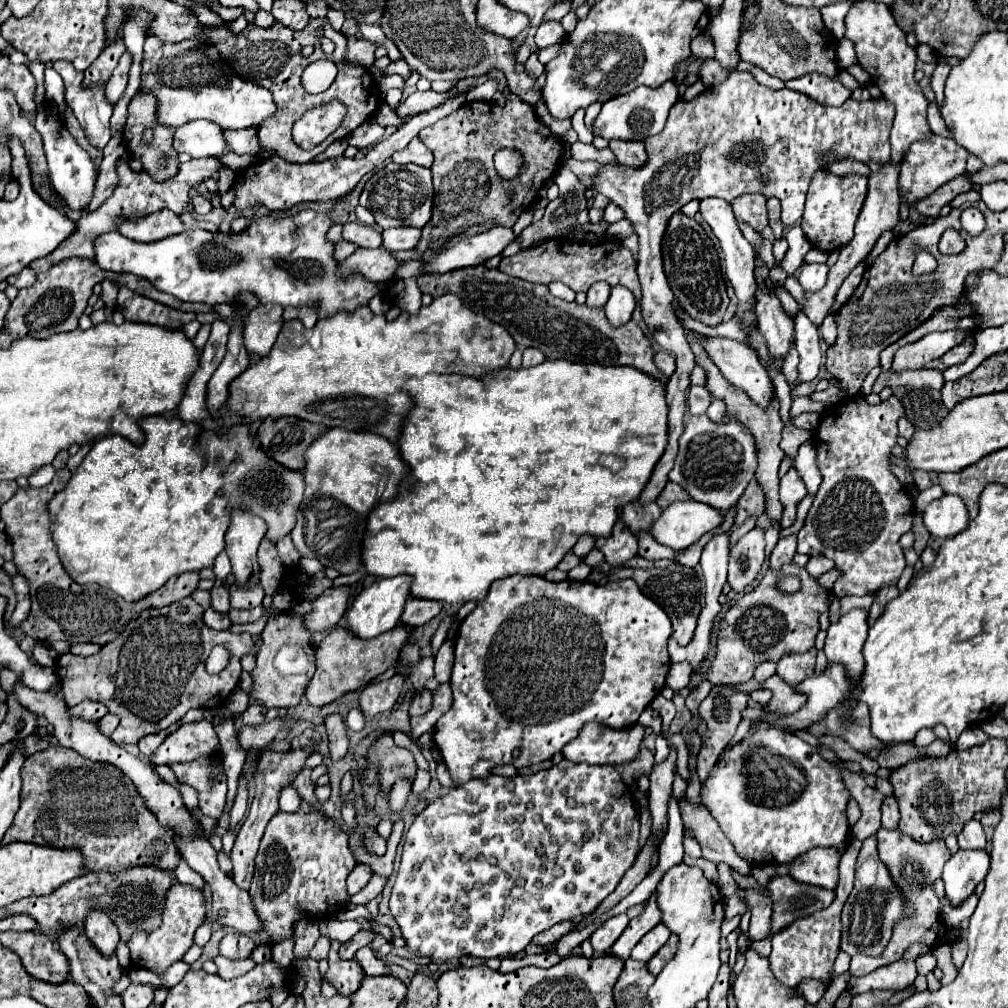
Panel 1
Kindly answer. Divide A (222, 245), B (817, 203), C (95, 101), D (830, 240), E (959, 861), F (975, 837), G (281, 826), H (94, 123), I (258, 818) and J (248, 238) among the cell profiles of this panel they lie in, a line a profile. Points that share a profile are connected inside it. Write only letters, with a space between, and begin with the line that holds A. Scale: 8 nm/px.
A J
B D
C H
E
F
G
I

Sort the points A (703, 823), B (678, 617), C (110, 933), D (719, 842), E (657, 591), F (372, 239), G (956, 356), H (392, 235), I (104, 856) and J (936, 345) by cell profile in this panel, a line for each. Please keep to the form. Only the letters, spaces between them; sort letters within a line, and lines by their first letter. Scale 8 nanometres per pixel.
A D
B E
C
F
G
H
I
J

